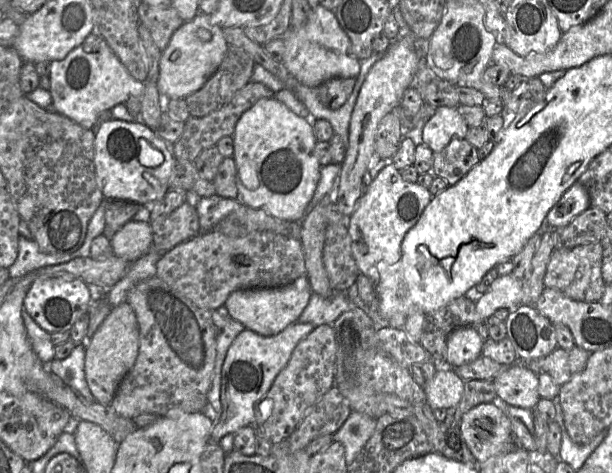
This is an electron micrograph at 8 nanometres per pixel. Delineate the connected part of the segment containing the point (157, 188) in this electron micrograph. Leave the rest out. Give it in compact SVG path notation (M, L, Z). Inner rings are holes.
M112 119L99 123L95 128L94 165L96 179L106 200L120 200L144 206L154 204L169 190L169 179L175 164L171 145L159 137L155 130L140 121L126 122Z

